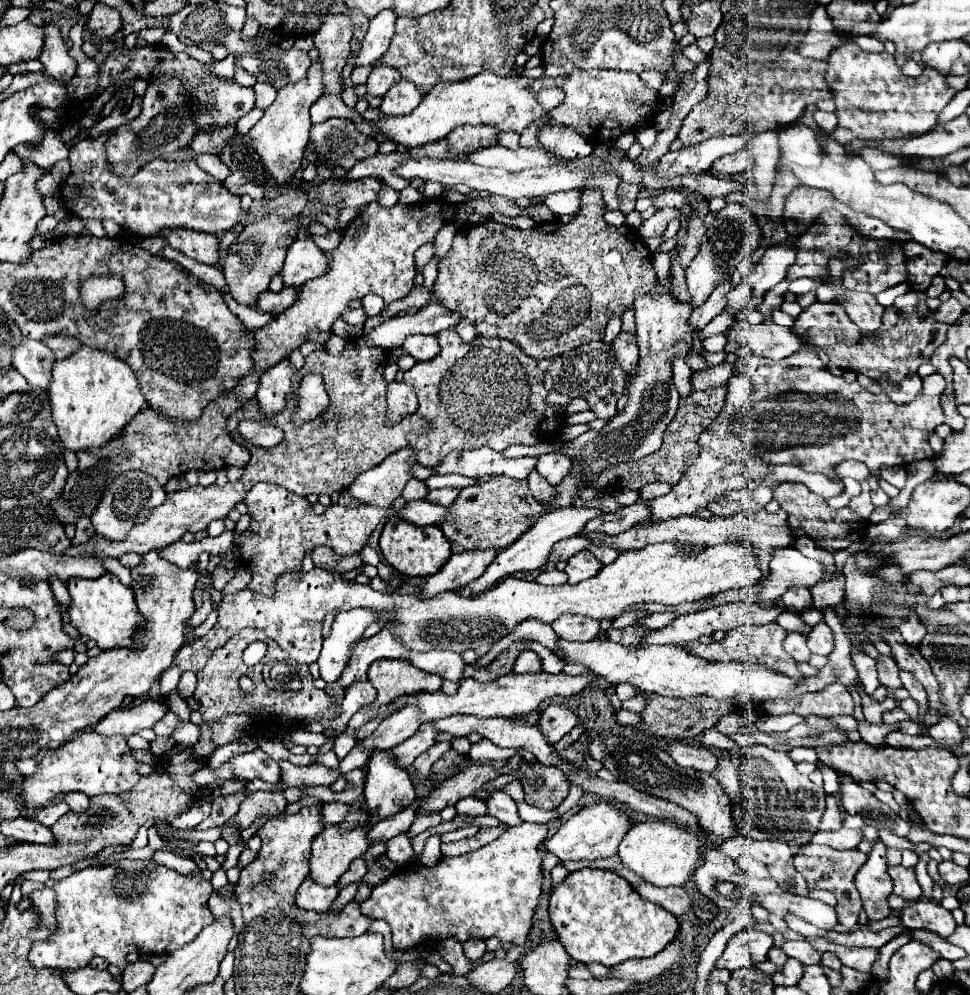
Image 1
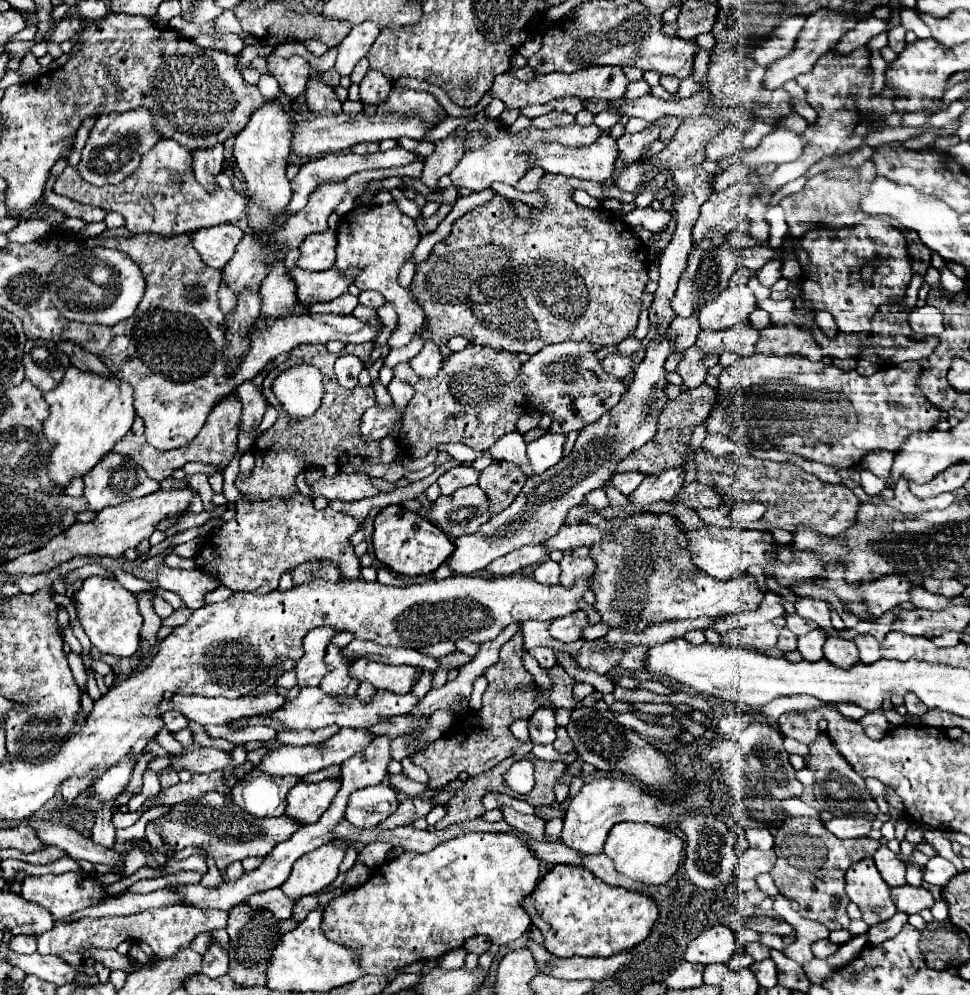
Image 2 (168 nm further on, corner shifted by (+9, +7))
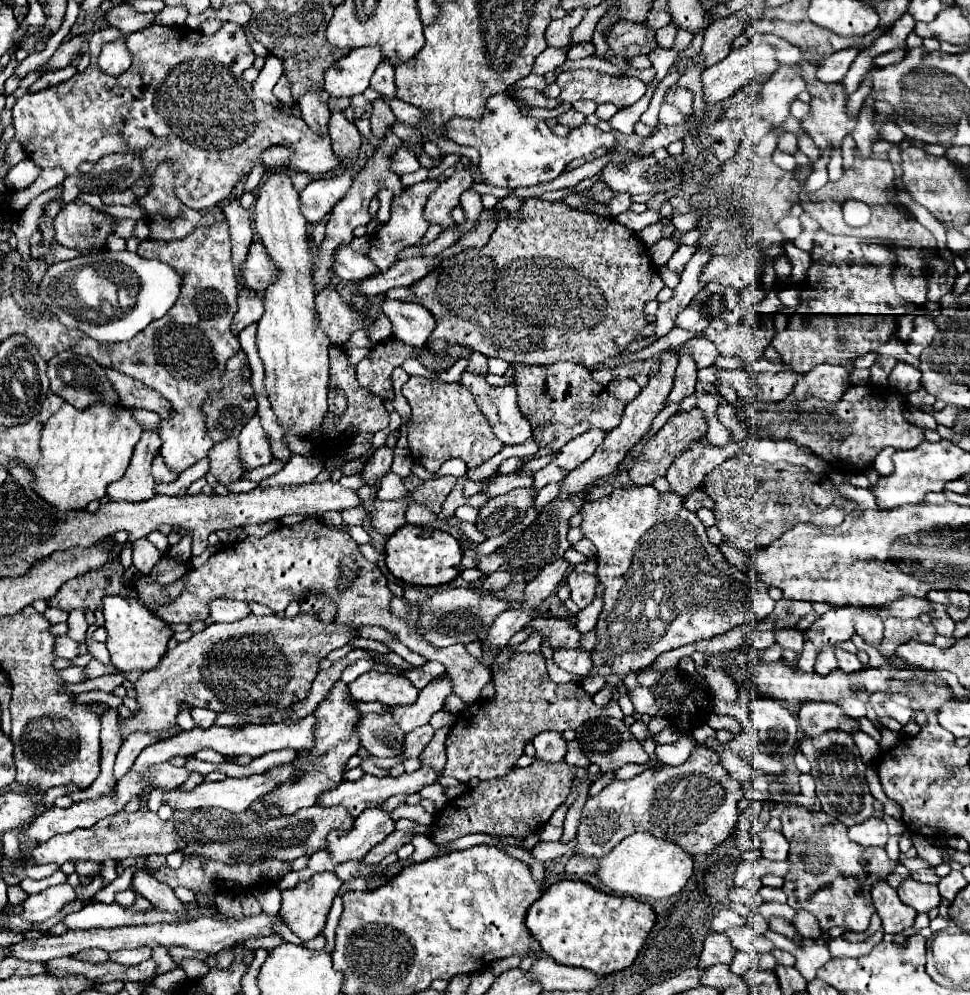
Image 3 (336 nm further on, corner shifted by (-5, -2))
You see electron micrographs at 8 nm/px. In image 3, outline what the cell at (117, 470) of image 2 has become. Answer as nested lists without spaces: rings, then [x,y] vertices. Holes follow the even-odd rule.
[[[144,431],[138,445],[134,447],[130,465],[124,473],[124,477],[116,483],[108,485],[108,497],[110,501],[148,501],[156,497],[156,481],[150,473],[152,457],[158,455],[160,439],[156,431]]]

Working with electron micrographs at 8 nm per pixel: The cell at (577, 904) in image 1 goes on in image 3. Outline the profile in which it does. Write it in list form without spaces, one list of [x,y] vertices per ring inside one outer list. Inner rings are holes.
[[[584,881],[550,885],[526,913],[526,927],[538,939],[544,953],[560,965],[584,967],[598,975],[622,971],[632,965],[654,923],[656,913],[648,903],[602,893]]]

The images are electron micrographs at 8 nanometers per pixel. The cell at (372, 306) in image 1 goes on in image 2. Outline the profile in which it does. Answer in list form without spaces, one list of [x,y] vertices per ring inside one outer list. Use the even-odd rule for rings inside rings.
[[[374,290],[360,292],[358,300],[360,300],[360,304],[364,304],[364,306],[368,306],[368,308],[374,308],[374,310],[378,310],[380,306],[384,306],[384,304],[386,304],[384,296],[382,296],[380,292],[374,292]]]

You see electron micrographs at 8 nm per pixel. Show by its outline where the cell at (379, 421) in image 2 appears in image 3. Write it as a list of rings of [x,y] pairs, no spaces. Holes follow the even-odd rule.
[[[382,445],[374,451],[374,455],[370,457],[370,461],[364,465],[362,469],[362,477],[368,485],[376,485],[380,483],[380,479],[384,477],[386,471],[390,471],[390,465],[392,465],[392,459],[394,459],[394,449],[388,447],[388,445]]]

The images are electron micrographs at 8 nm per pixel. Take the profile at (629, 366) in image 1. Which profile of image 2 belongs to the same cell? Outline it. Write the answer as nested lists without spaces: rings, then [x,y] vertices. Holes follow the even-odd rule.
[[[612,354],[612,356],[608,356],[608,358],[602,362],[604,372],[612,374],[612,376],[618,378],[618,380],[622,380],[622,378],[630,372],[630,364],[632,364],[632,358],[620,356],[620,354]]]

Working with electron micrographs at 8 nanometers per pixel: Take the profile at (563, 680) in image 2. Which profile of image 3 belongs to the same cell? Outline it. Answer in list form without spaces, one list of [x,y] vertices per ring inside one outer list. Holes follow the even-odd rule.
[[[516,653],[514,659],[494,675],[492,683],[496,687],[494,699],[480,699],[458,713],[456,725],[446,739],[446,767],[442,773],[460,783],[468,783],[474,777],[488,781],[508,775],[516,759],[524,753],[526,743],[542,731],[562,733],[566,729],[578,729],[584,721],[594,717],[624,718],[617,701],[611,700],[607,707],[601,708],[594,705],[592,697],[578,683],[554,683],[546,673],[542,653]]]

